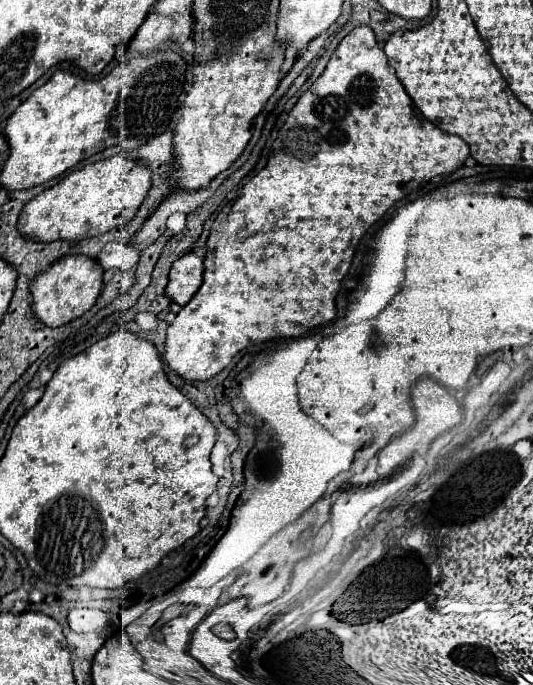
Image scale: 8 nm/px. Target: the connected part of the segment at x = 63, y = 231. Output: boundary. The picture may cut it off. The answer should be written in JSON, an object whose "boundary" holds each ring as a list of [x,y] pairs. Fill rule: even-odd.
{"boundary":[[[122,154],[86,164],[66,174],[58,184],[34,196],[24,204],[18,220],[18,230],[36,240],[70,240],[80,242],[114,226],[130,222],[146,198],[152,184],[152,170],[140,162]]]}

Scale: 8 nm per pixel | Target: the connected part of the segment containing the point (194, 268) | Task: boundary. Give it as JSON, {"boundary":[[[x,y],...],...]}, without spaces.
{"boundary":[[[188,252],[180,256],[170,270],[170,280],[166,286],[166,294],[172,302],[184,306],[200,288],[204,274],[204,258]]]}

